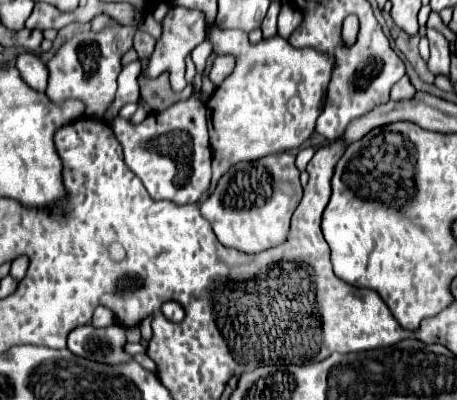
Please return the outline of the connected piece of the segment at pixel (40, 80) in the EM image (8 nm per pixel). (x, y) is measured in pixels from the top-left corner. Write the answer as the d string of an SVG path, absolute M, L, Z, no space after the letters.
M21 53L17 57L17 69L21 71L23 81L37 89L37 91L45 91L47 89L47 79L49 79L49 71L47 65L33 53Z

